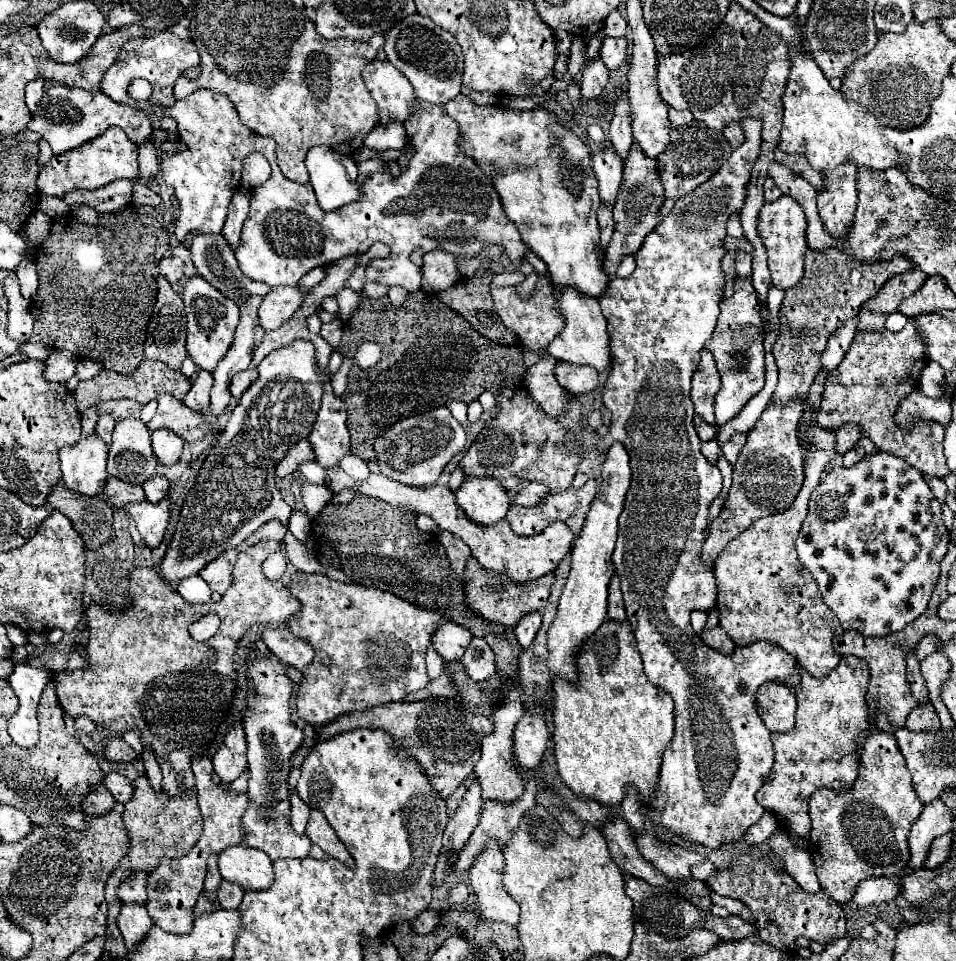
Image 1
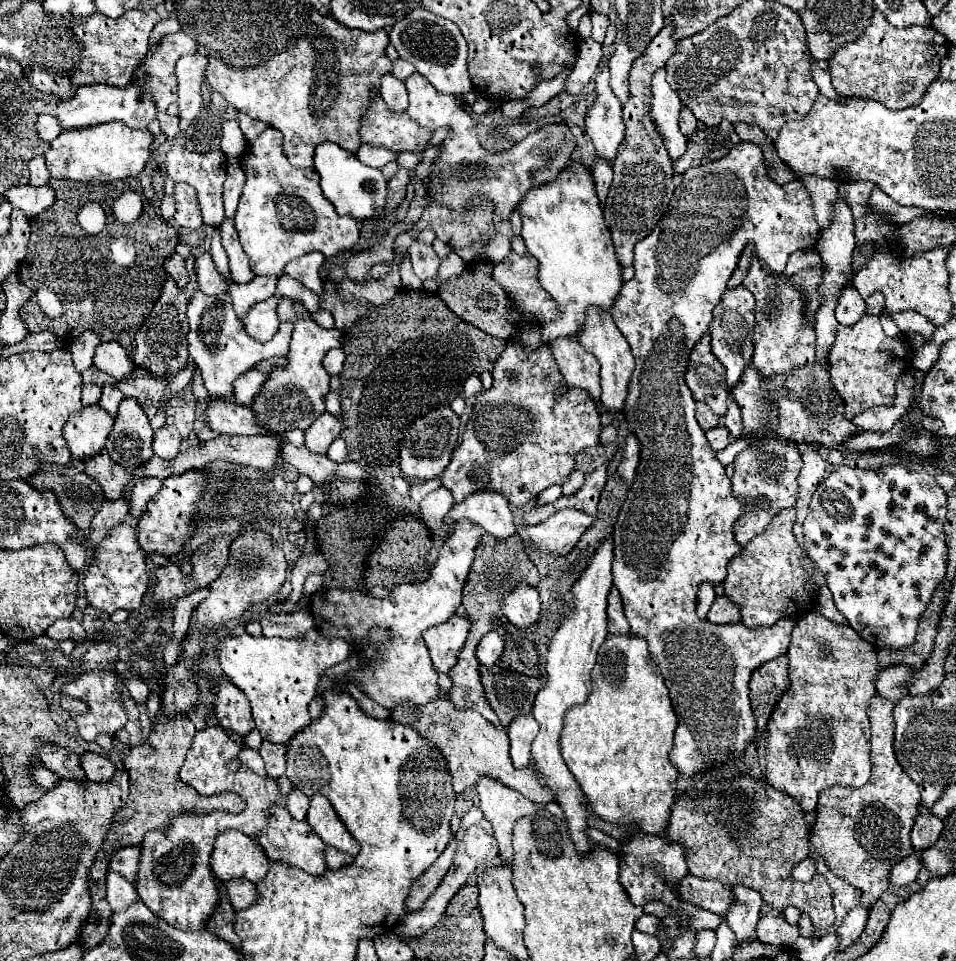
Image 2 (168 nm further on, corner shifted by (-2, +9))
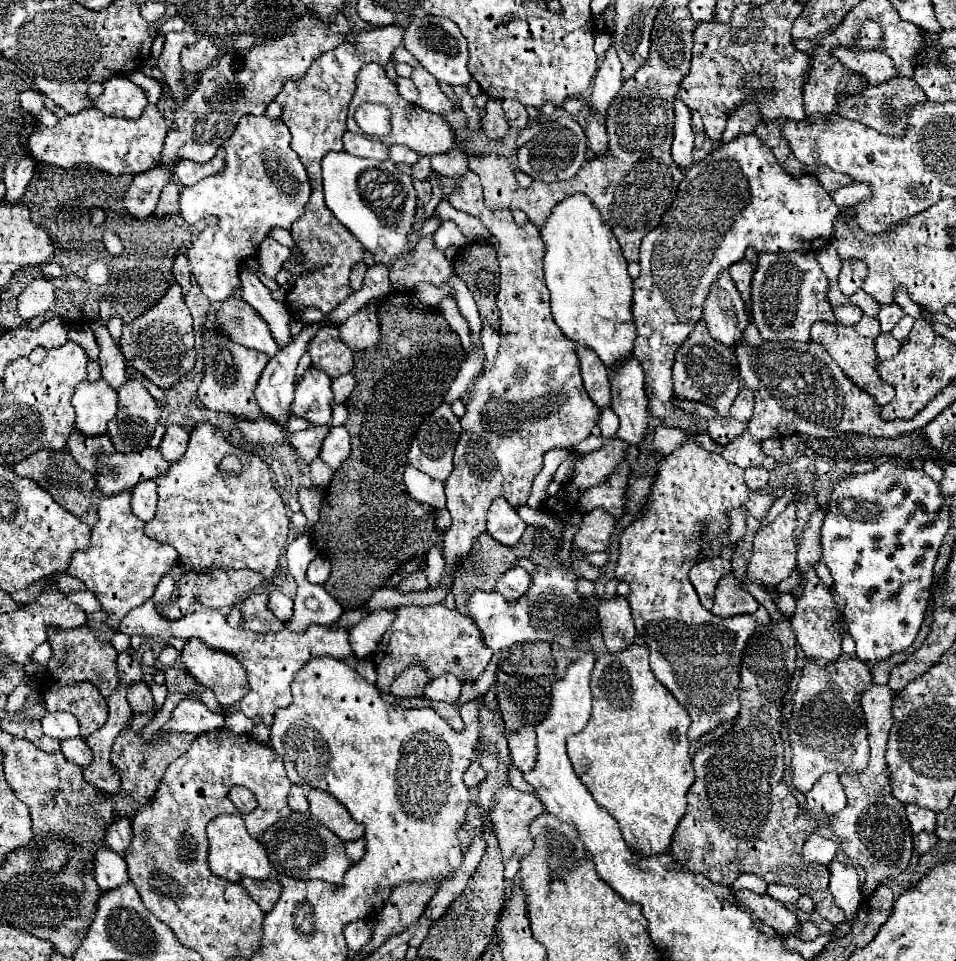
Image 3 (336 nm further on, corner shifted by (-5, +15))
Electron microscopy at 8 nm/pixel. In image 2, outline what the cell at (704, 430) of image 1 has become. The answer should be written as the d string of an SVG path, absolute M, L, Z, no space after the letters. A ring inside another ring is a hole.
M697 403L697 421L705 431L719 425L719 417L709 409L707 403Z

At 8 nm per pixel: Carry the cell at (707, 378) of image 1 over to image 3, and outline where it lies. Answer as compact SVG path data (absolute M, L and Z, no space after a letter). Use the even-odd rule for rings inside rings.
M700 321L696 325L694 333L688 337L688 341L684 341L684 345L676 353L674 389L676 389L678 399L688 399L688 401L712 405L722 417L728 415L728 409L740 391L738 361L736 361L734 351L728 349L726 345L720 345L718 341L714 341L710 337L704 321Z

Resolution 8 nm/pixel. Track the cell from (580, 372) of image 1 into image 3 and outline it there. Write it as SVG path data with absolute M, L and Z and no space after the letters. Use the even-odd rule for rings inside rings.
M576 343L576 355L580 359L580 371L584 379L584 387L592 401L602 409L610 405L610 383L608 383L608 367L588 349L586 345Z

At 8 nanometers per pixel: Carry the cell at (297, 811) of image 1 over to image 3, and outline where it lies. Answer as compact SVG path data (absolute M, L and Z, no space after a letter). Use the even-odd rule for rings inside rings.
M292 785L290 793L288 793L288 805L292 807L292 811L298 811L298 813L308 813L308 799L304 795L304 789L298 787L298 785Z

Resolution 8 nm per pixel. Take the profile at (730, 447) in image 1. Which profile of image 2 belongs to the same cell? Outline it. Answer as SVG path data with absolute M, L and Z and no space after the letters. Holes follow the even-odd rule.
M731 401L729 403L729 409L727 409L727 413L725 413L725 427L729 429L729 433L737 439L739 435L741 435L741 411L739 411L739 407L737 407L737 403L735 401Z

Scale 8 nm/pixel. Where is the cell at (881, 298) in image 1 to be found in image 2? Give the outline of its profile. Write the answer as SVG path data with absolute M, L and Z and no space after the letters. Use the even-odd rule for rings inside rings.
M873 293L873 295L869 295L867 299L865 299L865 303L867 303L867 313L869 315L881 315L883 313L883 309L885 309L885 303L883 303L883 297L881 297L881 293Z

